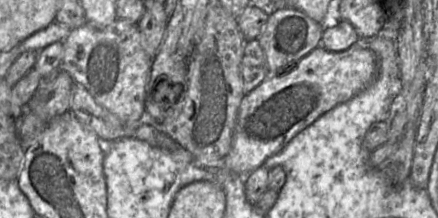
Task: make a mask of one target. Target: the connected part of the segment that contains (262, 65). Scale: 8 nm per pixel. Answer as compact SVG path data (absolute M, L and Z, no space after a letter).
M258 40L246 42L240 73L245 94L257 88L270 74Z

